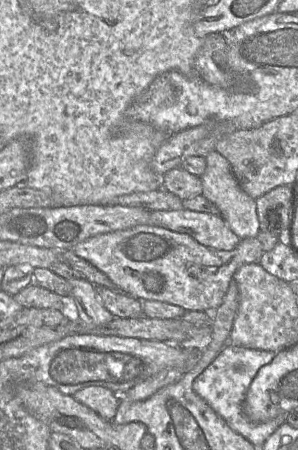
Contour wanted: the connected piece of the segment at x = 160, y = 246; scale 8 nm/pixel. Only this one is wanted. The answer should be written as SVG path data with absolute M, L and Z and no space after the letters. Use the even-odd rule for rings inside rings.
M138 225L91 237L78 243L72 251L107 275L121 292L131 297L170 303L186 311L213 312L223 303L234 273L245 264L258 263L261 256L272 250L280 240L273 233L259 231L255 237L240 240L233 250L224 251L204 246L188 234L163 227Z

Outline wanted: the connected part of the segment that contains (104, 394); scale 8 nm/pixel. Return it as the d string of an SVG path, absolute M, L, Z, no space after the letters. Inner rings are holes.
M88 386L75 392L72 397L92 409L104 420L113 421L116 415L119 398L108 388Z

